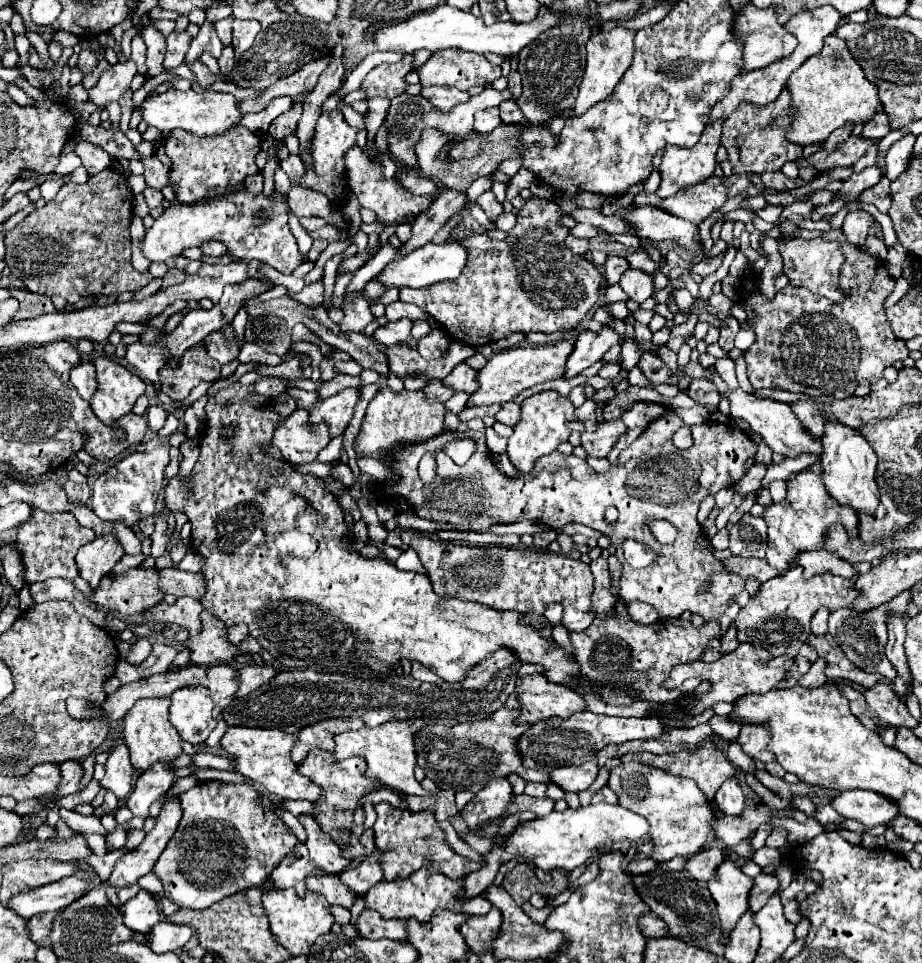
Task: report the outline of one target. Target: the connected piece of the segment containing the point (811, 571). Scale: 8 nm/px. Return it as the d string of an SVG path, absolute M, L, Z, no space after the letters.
M811 550L811 552L799 552L799 560L795 560L795 566L803 566L805 578L813 578L817 574L845 574L847 576L847 562L831 556L827 550Z

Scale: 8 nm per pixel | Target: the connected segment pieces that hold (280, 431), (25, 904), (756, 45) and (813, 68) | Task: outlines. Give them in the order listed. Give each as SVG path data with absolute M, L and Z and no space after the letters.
M295 410L291 416L283 418L283 424L275 428L271 444L281 450L287 462L305 464L317 460L317 452L329 444L327 424L309 424L309 414L305 410Z
M69 876L55 884L47 884L47 886L39 886L39 888L31 888L15 894L9 900L7 908L15 910L15 914L25 916L25 920L29 920L39 912L67 908L67 904L79 900L85 894L87 886L89 886L89 880Z
M753 4L743 6L739 12L733 12L733 32L743 42L743 72L765 68L767 64L789 56L797 44L795 36L777 22L775 8L755 8Z
M833 34L825 38L823 50L819 54L805 60L789 76L785 88L791 94L791 108L795 110L785 136L799 146L825 140L835 128L845 126L845 122L867 122L877 114L877 108L881 108L877 86L865 78L845 42Z

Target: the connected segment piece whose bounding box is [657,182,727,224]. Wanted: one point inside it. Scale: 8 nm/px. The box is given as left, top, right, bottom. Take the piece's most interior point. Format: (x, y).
(696, 203)

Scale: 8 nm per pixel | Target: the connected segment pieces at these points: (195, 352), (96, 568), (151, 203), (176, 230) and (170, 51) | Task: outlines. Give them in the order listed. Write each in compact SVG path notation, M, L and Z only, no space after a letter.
M201 344L189 348L177 368L165 366L161 370L161 392L171 396L173 400L185 400L199 382L203 380L217 380L221 364L207 356Z
M115 534L97 536L95 540L87 542L77 552L77 568L79 576L91 584L91 588L99 586L99 580L113 570L113 566L121 560L123 548Z
M146 187L143 190L143 195L146 199L147 205L150 209L154 209L160 205L162 205L162 203L165 201L163 194L161 193L161 191L150 188L150 187Z
M247 188L239 192L227 192L219 200L199 200L193 204L171 204L145 234L145 256L149 260L161 260L179 256L185 248L201 246L209 240L225 242L229 256L243 262L259 260L283 274L291 274L305 258L297 248L297 240L289 230L289 206L281 192L273 190L271 196L253 196Z
M187 30L173 32L171 36L167 36L167 54L165 54L163 66L165 68L177 68L185 60L185 54L189 50L191 40L193 40L193 36Z

